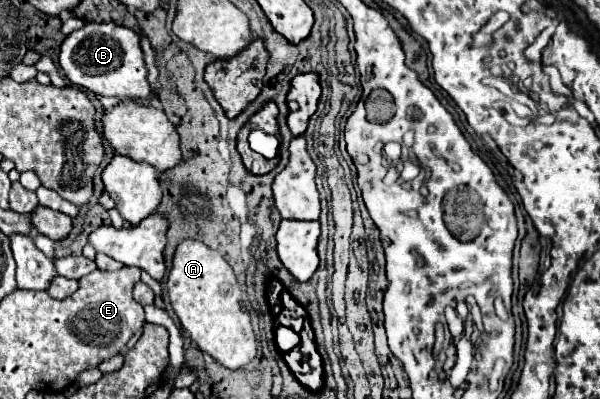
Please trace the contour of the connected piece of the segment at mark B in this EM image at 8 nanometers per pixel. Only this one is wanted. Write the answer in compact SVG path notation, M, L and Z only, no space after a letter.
M86 23L82 29L70 33L60 45L60 67L74 85L94 95L130 99L146 99L150 95L148 71L138 35L116 23Z

